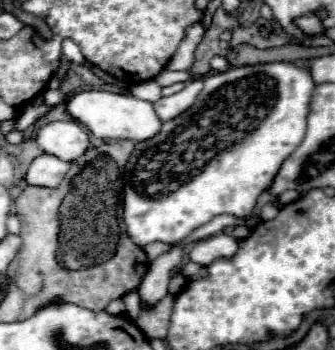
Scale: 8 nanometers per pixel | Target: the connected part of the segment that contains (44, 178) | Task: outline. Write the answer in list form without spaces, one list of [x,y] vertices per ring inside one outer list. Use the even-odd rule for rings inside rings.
[[[43,153],[31,161],[25,175],[25,183],[39,185],[39,187],[57,187],[63,181],[69,167],[71,163]]]

